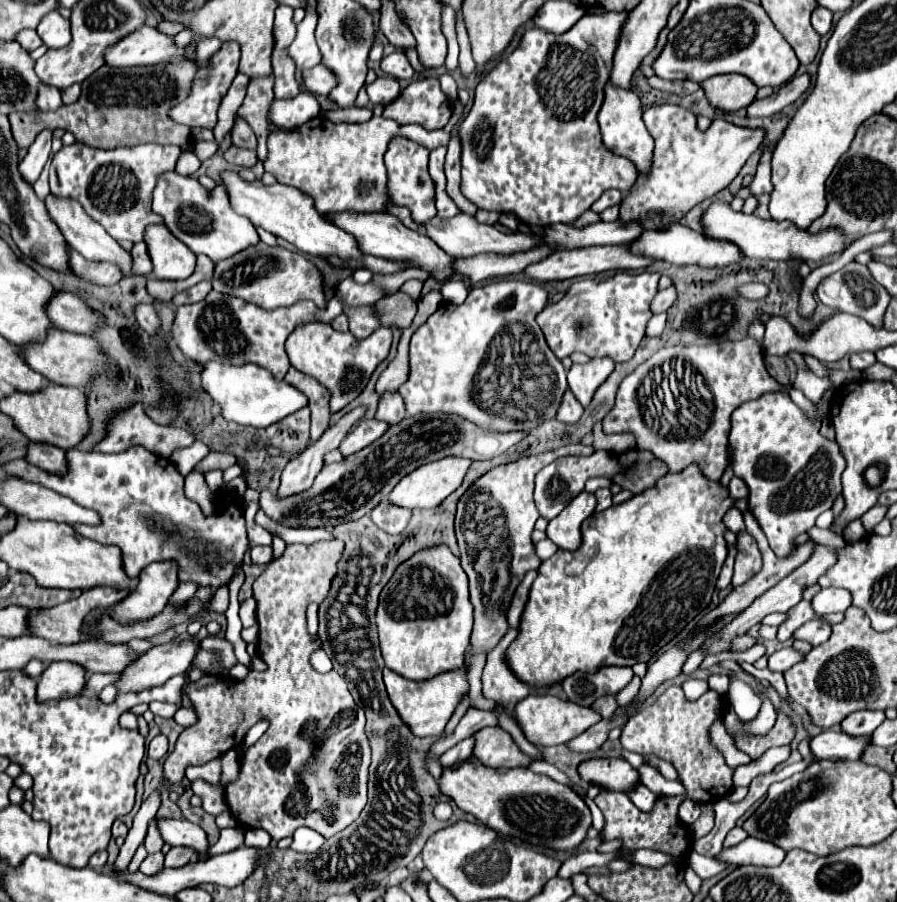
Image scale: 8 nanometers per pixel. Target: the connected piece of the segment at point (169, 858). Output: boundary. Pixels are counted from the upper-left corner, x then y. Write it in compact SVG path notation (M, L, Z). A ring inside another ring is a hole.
M172 847L172 849L166 853L164 867L182 867L182 865L190 863L194 857L196 857L196 853L194 853L192 849L186 849L186 847Z

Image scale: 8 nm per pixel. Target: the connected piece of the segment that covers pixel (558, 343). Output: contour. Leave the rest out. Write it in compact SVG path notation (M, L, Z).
M642 271L642 273L636 273L636 275L616 273L616 275L600 279L600 281L598 279L580 279L580 281L570 285L566 295L558 303L548 303L546 305L538 313L536 323L540 325L548 347L552 349L552 353L558 359L568 357L574 351L580 351L580 353L586 353L588 357L608 355L616 363L628 361L628 359L632 359L636 347L640 345L640 341L644 337L646 323L654 315L652 309L650 309L650 303L654 299L654 295L658 293L658 279L660 279L660 273L650 273L650 271Z

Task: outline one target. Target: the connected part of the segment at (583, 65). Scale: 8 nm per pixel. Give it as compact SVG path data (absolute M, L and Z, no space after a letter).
M606 11L606 13L600 13L600 15L584 15L584 17L580 17L580 21L570 31L566 31L562 35L554 35L554 33L548 33L544 29L534 27L534 29L528 29L524 33L516 51L498 59L494 69L490 73L486 73L482 77L482 81L478 83L476 93L474 93L474 105L472 105L470 113L464 117L464 121L460 123L460 129L458 129L460 139L462 139L462 193L464 193L464 197L474 201L480 209L500 211L500 213L502 211L512 211L524 223L534 223L534 225L546 227L546 225L554 225L554 223L572 223L586 209L590 209L590 205L606 189L614 187L614 189L620 189L622 193L628 193L628 189L632 189L632 185L636 183L636 177L638 177L638 171L636 171L634 163L626 157L614 155L610 149L604 147L602 137L600 137L598 119L596 119L596 115L600 111L600 105L604 101L604 87L610 81L612 57L614 57L616 45L620 41L620 25L624 25L626 19L628 19L628 11L624 11L624 13Z

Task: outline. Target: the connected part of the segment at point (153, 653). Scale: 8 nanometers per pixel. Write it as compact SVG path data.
M188 639L182 643L164 643L148 649L136 661L132 661L114 683L116 691L144 691L150 687L164 685L170 677L184 673L196 653L196 641Z

